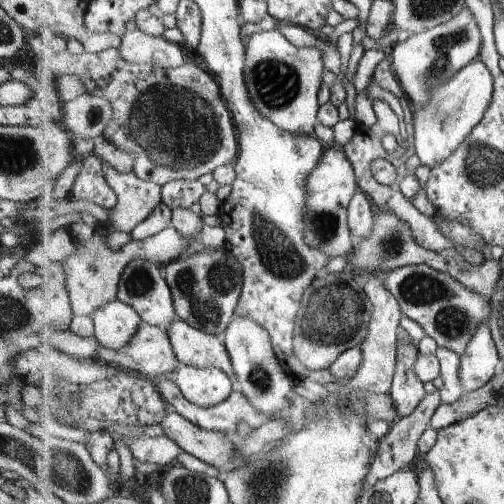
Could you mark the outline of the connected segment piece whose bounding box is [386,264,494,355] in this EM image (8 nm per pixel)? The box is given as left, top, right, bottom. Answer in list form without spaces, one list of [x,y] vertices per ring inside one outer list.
[[[428,264],[405,265],[393,269],[386,278],[386,285],[397,297],[405,316],[417,322],[425,334],[437,342],[438,347],[445,347],[460,355],[467,350],[480,326],[484,323],[488,324],[494,312],[493,298],[483,298],[483,295],[467,288],[448,272],[441,272]]]

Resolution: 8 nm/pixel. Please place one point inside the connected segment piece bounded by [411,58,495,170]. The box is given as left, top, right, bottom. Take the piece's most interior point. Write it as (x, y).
(456, 107)

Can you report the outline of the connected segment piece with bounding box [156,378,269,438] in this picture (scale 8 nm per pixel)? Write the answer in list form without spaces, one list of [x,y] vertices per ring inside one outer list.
[[[165,378],[160,380],[156,386],[160,394],[165,398],[165,401],[168,404],[171,404],[173,408],[180,414],[183,415],[186,419],[189,419],[189,422],[196,424],[199,428],[215,431],[215,432],[224,432],[227,433],[230,438],[237,438],[237,424],[241,422],[248,423],[250,426],[258,427],[261,424],[267,422],[269,418],[263,416],[260,410],[249,400],[249,397],[241,390],[236,388],[231,392],[229,398],[225,402],[215,406],[215,407],[200,407],[197,404],[193,404],[192,401],[184,395],[184,392],[180,389],[180,386],[171,379]]]

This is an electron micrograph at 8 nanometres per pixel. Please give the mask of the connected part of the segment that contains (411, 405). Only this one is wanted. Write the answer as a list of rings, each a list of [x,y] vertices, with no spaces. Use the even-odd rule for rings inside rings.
[[[401,332],[397,341],[396,371],[389,392],[400,418],[413,414],[426,395],[423,381],[416,373],[416,362],[420,357],[417,344],[409,334]]]

